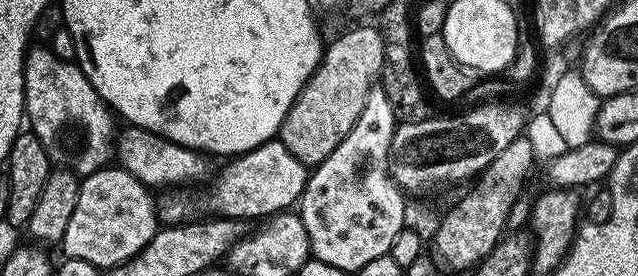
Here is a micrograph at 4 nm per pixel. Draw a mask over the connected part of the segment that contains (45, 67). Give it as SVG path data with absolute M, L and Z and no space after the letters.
M38 43L26 50L24 67L24 87L26 88L25 116L29 128L44 143L44 151L51 162L63 170L77 175L95 173L97 169L107 168L116 153L116 117L108 108L102 96L92 87L88 78L82 76L82 69L74 61L65 61L54 54L53 49Z

